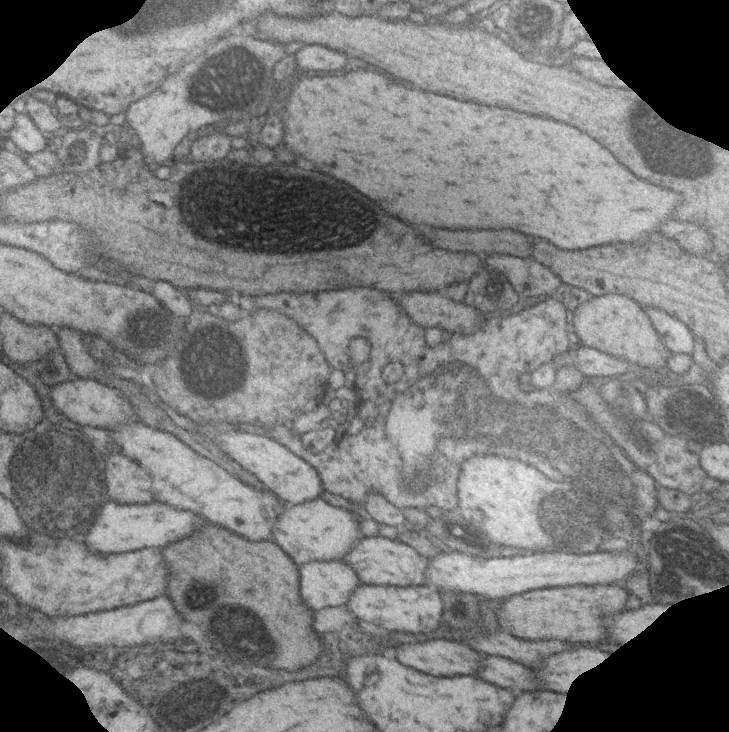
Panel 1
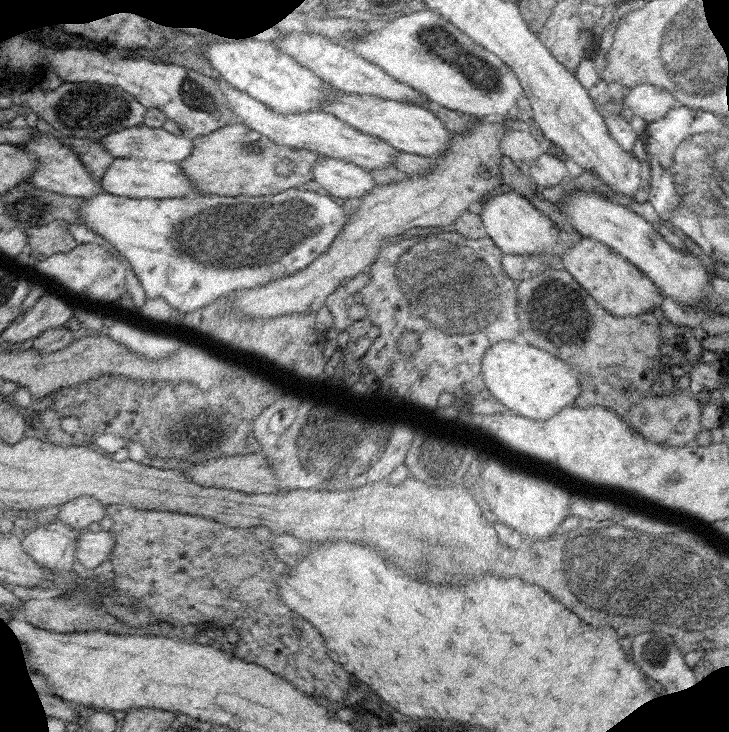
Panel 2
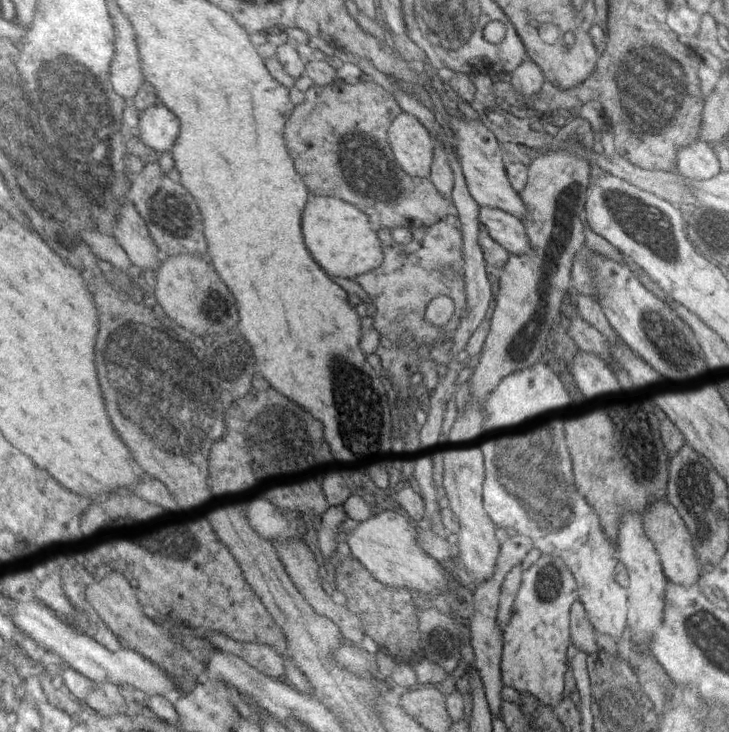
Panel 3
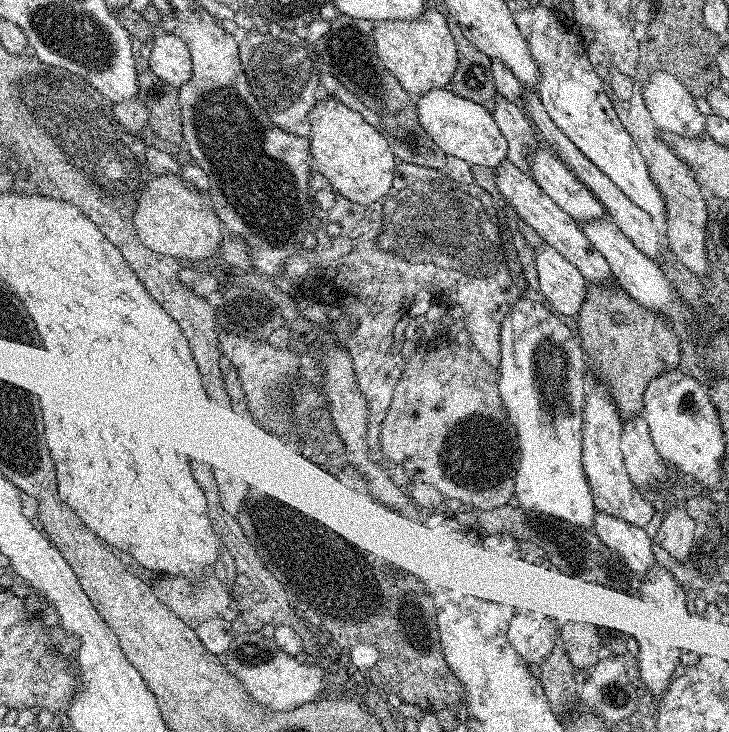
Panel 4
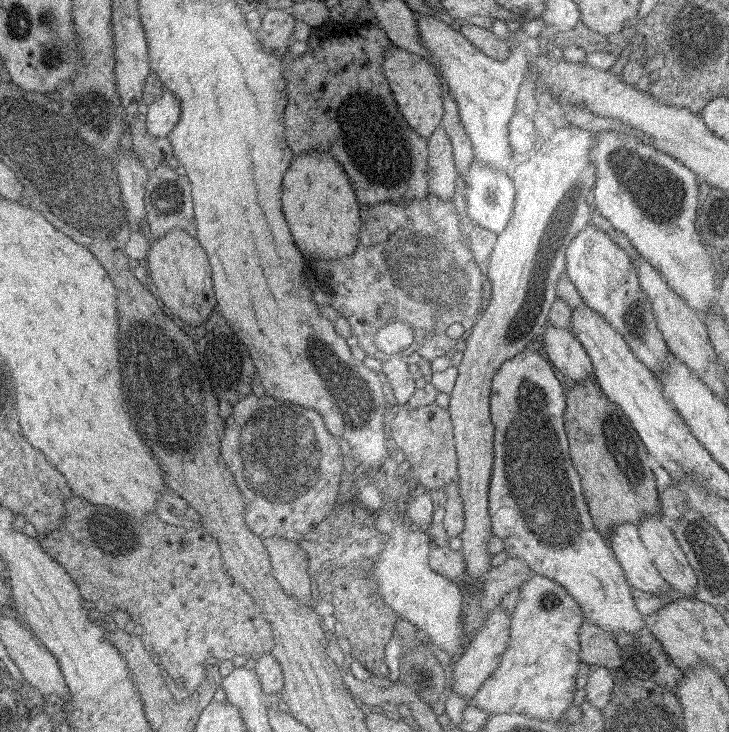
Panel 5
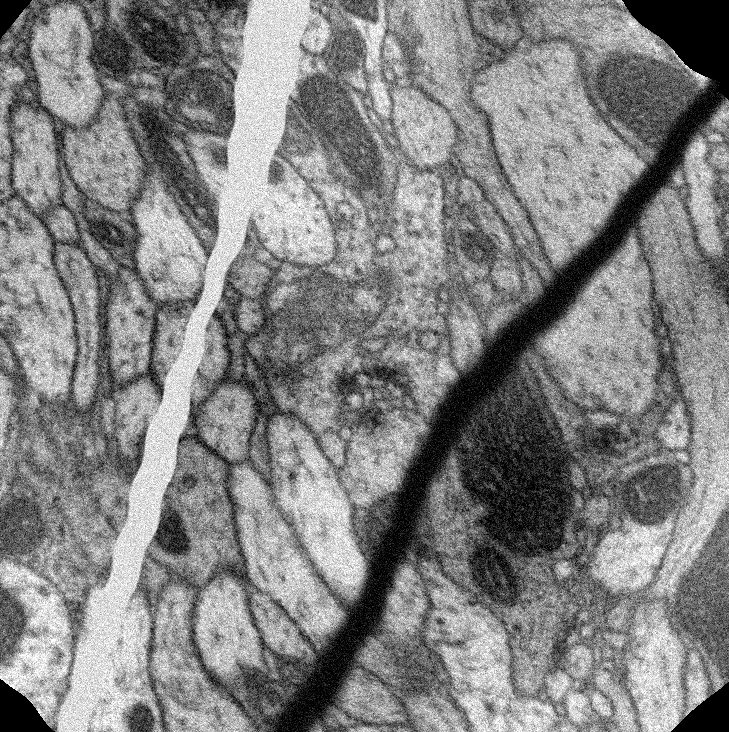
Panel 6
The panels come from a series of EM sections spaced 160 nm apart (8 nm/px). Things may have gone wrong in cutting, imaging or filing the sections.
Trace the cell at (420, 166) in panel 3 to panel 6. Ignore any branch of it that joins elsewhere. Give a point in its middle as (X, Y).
(103, 165)

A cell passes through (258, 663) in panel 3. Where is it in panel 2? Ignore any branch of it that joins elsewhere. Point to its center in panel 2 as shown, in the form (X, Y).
(77, 513)

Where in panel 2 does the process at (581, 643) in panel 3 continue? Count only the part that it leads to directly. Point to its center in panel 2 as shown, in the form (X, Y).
(54, 237)

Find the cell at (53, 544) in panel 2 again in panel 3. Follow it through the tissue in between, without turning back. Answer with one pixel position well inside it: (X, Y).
(208, 712)

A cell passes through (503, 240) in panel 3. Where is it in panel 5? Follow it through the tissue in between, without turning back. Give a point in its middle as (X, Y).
(491, 199)

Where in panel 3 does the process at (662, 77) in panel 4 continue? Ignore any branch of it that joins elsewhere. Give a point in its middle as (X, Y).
(697, 161)

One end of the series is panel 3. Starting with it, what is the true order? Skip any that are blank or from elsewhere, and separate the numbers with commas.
3, 5, 2, 4, 6, 1

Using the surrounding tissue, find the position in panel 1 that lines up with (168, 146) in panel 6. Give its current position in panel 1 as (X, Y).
(561, 553)

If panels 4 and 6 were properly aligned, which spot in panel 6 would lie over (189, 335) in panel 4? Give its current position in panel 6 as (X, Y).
(532, 235)

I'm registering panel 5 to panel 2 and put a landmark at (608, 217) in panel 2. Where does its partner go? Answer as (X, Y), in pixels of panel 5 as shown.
(466, 68)

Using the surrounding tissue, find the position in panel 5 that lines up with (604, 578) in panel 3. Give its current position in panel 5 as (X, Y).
(617, 603)

